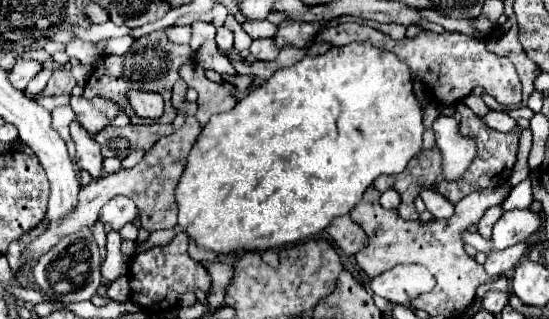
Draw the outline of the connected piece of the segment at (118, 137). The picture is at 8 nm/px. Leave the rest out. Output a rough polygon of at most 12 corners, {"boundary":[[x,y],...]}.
{"boundary":[[172,124],[110,126],[94,134],[102,156],[124,160],[138,142],[154,144]]}

